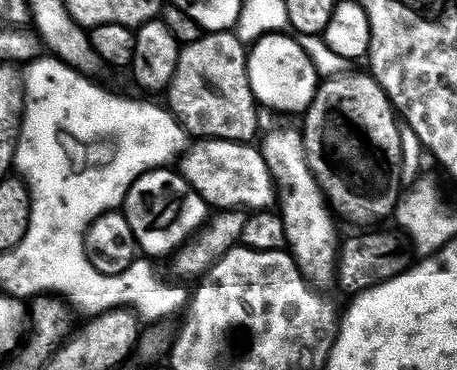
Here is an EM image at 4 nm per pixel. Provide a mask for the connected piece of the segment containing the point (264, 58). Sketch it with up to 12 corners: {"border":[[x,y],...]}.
{"border":[[267,35],[248,57],[263,108],[302,115],[320,74],[299,40]]}

